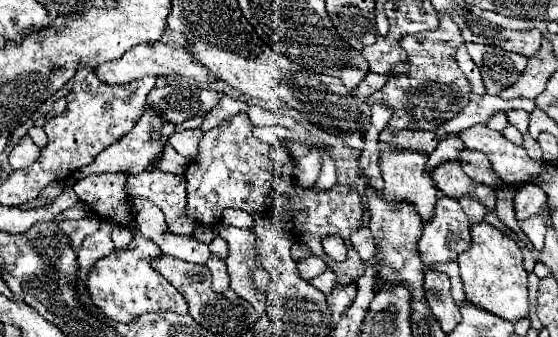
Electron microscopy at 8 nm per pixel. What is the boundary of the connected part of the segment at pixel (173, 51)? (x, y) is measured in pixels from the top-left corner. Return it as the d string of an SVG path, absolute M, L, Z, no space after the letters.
M156 40L156 42L144 42L144 44L138 44L134 48L130 48L122 58L118 60L110 60L110 62L104 62L100 64L98 68L94 68L96 76L102 80L102 82L108 82L108 84L128 84L132 80L138 80L138 78L144 78L144 76L190 76L198 82L212 82L216 80L212 74L208 74L208 70L198 64L186 50L182 48L172 48L172 44L164 44L162 40Z

